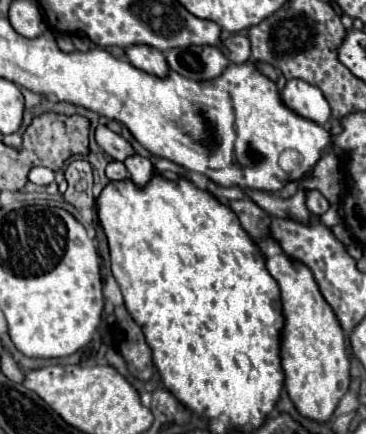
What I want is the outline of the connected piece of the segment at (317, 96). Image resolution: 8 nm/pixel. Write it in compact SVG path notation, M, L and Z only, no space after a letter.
M298 78L288 80L286 86L282 88L280 96L282 96L284 106L288 106L292 112L296 112L298 116L308 118L320 126L326 124L330 118L330 106L324 100L324 94L316 86L304 82L304 80L298 80Z

